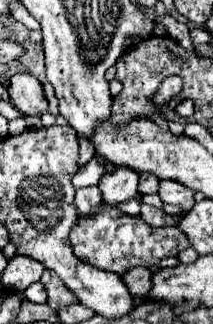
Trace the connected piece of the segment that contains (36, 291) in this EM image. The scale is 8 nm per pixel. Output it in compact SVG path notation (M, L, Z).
M33 283L25 289L25 295L29 301L33 303L45 303L47 301L47 293L45 293L45 287L41 283Z

